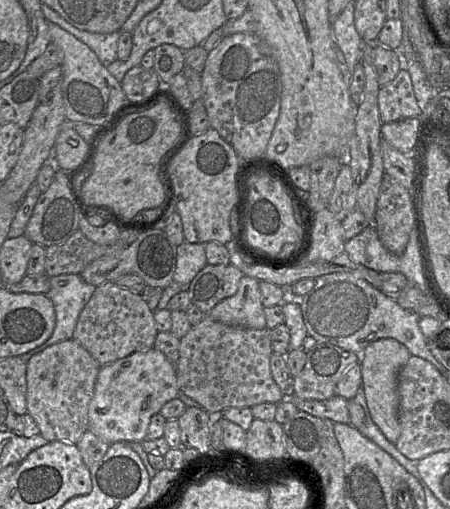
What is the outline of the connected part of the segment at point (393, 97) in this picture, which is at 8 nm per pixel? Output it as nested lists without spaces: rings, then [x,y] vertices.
[[[401,69],[393,81],[380,87],[378,107],[382,124],[421,115],[408,70]]]

